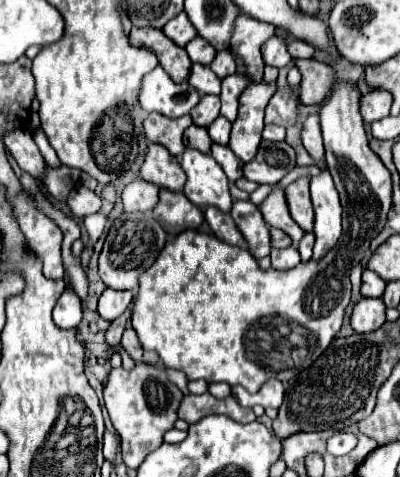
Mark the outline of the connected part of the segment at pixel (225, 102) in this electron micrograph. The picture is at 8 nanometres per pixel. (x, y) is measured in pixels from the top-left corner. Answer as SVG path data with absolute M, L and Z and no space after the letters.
M235 72L227 78L223 78L223 90L221 90L221 114L229 120L235 122L237 118L237 106L239 106L239 96L241 92L251 84L247 80L247 74Z

